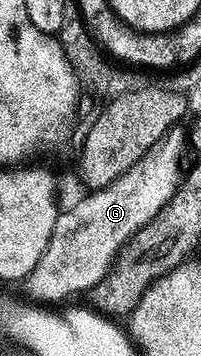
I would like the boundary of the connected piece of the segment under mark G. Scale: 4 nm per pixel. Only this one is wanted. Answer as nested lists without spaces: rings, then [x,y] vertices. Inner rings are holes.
[[[172,130],[166,137],[159,141],[154,148],[149,149],[137,163],[129,166],[121,178],[117,178],[109,186],[88,191],[81,200],[73,206],[62,209],[54,223],[53,234],[50,235],[49,246],[46,247],[44,254],[38,259],[37,266],[34,267],[26,279],[26,285],[33,288],[32,299],[41,304],[57,304],[73,294],[79,292],[86,293],[107,276],[115,256],[118,254],[129,237],[137,230],[145,227],[156,217],[157,214],[173,198],[173,194],[179,188],[181,179],[181,168],[179,172],[179,159],[185,150],[185,136],[179,130]]]

